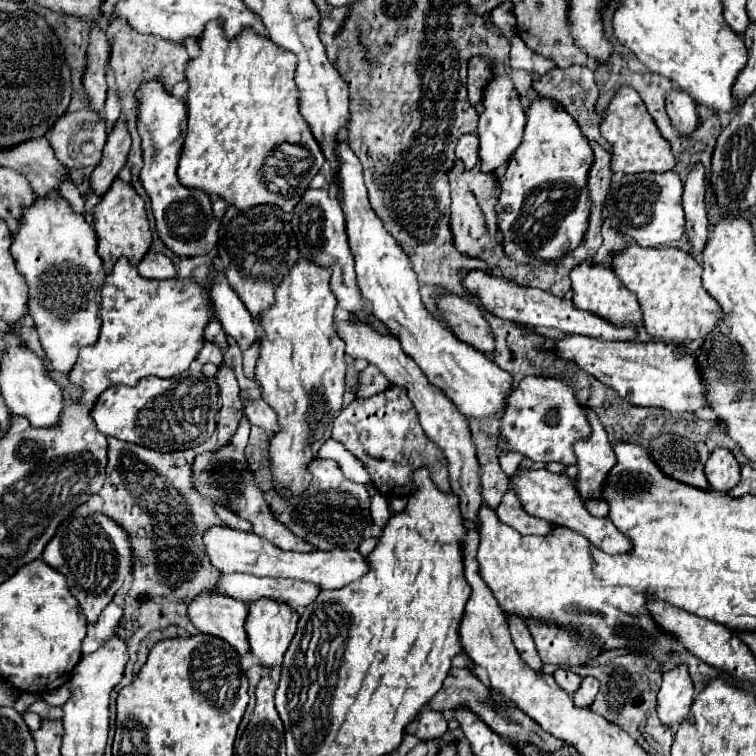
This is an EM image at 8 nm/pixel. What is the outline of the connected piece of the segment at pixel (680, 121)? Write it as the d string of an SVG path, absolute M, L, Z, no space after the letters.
M674 88L666 96L666 112L674 124L676 130L690 134L698 126L698 114L696 114L696 102L690 94L686 94L680 88Z

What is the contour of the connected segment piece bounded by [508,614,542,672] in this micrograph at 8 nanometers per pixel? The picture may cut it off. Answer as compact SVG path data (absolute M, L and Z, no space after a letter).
M508 616L508 628L510 628L510 634L512 634L512 642L518 650L518 654L522 656L522 660L536 672L540 672L542 668L542 660L536 652L536 646L534 646L534 640L524 624L524 620L520 616Z

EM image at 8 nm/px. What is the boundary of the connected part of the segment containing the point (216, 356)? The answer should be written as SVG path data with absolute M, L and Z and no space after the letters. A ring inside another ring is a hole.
M206 342L206 344L204 344L204 348L202 348L202 350L200 350L200 354L198 354L198 362L200 362L200 364L212 362L212 364L220 366L220 364L222 364L222 350L220 350L216 344Z

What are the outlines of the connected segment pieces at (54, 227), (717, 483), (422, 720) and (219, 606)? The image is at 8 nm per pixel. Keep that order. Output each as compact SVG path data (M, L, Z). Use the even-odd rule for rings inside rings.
M56 192L24 210L20 232L12 242L12 256L30 290L30 316L36 322L40 344L52 368L62 374L70 374L80 348L96 344L100 336L100 290L106 272L96 246L92 226Z
M714 448L706 462L706 478L712 490L728 492L740 482L740 464L728 448Z
M424 706L420 710L420 714L414 718L414 722L410 722L408 728L406 728L408 734L418 736L420 740L440 738L440 736L446 734L446 730L448 730L448 722L446 722L444 714L432 710L428 706Z
M200 594L188 606L188 616L202 634L222 638L238 654L250 652L244 630L248 606L244 602L220 594Z

